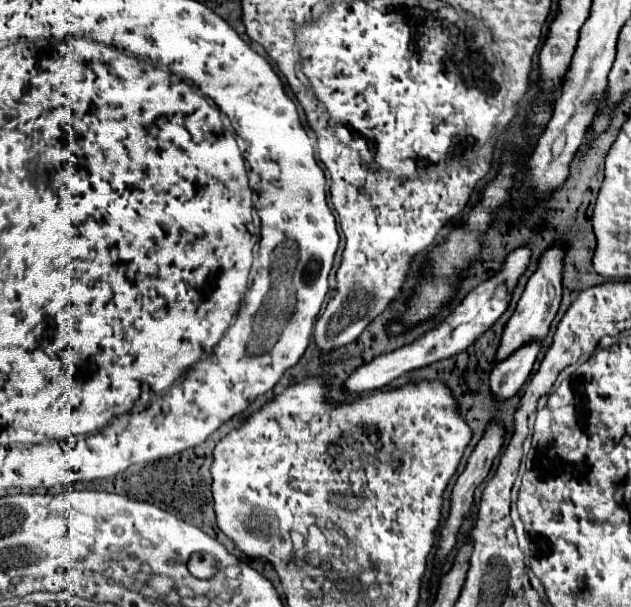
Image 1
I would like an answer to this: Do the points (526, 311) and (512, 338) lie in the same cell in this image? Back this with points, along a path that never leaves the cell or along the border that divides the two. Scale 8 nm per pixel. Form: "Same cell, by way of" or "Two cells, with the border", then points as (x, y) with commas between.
Same cell, by way of (515, 325)

